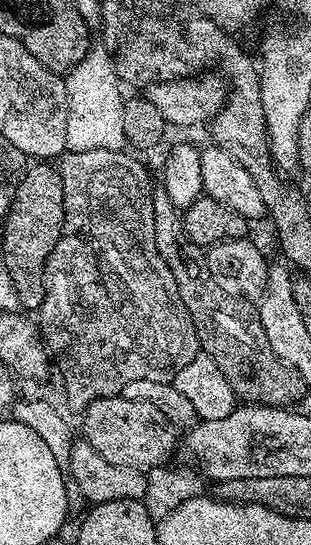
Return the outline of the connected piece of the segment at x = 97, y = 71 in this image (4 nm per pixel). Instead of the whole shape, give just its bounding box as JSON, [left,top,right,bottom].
[66,47,126,152]

